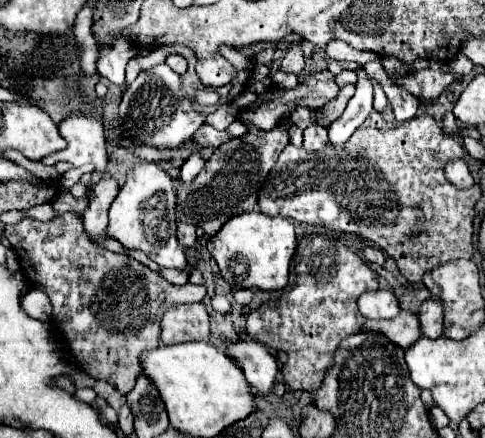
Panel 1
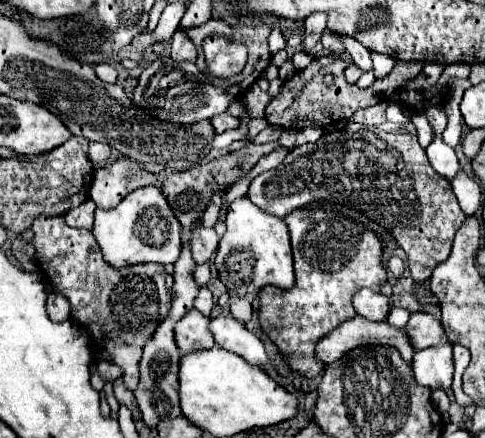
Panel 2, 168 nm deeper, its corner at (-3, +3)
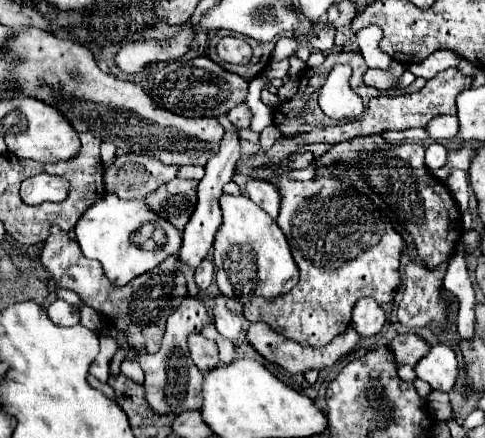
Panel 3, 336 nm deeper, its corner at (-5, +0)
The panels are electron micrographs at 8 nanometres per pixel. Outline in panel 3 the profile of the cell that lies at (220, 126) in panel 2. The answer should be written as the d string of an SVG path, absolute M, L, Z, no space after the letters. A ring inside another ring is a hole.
M237 105L235 109L231 109L227 113L229 121L235 125L235 129L247 129L249 127L249 119L251 119L251 113L245 105Z

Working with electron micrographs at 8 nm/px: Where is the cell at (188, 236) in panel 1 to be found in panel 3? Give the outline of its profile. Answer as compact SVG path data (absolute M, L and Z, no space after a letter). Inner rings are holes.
M205 259L199 269L195 269L195 283L201 291L205 291L213 283L213 263L209 259Z

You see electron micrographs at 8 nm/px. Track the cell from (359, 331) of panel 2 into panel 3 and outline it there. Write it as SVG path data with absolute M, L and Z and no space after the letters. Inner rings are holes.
M251 323L249 331L247 331L247 339L249 339L249 343L257 349L257 353L261 353L267 361L281 365L283 369L287 369L287 371L293 373L293 375L295 375L295 373L307 373L307 371L311 371L311 369L317 369L317 371L329 369L329 367L333 367L341 357L349 355L349 353L359 345L359 341L361 341L359 333L355 333L355 329L349 327L345 333L341 333L339 337L335 337L335 341L331 341L331 345L325 345L323 349L311 349L311 347L301 347L299 343L295 343L295 341L291 341L291 339L285 339L283 335L275 333L275 331L273 331L269 325L265 325L265 323Z

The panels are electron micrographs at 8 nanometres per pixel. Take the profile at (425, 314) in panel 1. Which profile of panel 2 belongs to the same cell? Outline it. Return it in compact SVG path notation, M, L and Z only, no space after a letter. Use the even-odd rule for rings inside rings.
M425 312L411 314L405 326L405 334L409 336L411 346L415 350L423 350L423 348L431 348L431 346L449 342L441 322L437 322L431 314L425 314Z

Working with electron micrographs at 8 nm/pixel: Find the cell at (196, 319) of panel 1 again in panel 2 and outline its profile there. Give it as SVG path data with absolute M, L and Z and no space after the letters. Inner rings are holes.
M195 308L189 310L189 314L185 314L175 326L175 340L183 354L213 348L215 342L209 334L209 318L199 314Z

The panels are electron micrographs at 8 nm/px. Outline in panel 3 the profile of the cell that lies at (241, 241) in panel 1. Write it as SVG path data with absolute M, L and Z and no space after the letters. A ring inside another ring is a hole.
M221 195L219 203L223 225L217 231L213 245L215 281L219 291L239 303L247 303L253 297L277 297L289 293L299 281L299 269L279 225L245 195Z

